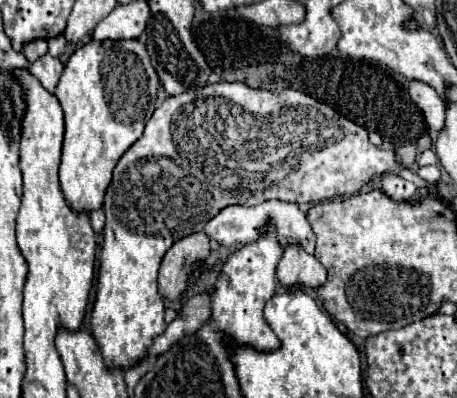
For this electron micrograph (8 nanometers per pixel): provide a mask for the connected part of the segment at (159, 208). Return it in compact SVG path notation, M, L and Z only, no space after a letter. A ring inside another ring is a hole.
M220 82L220 84L212 84L212 86L204 86L200 90L194 90L194 98L192 98L192 90L182 92L178 96L168 96L154 110L152 118L148 120L148 124L144 128L144 134L118 160L118 164L114 168L112 182L106 190L104 206L102 206L104 212L106 212L106 226L104 226L104 232L102 232L104 242L102 242L102 250L100 250L98 290L96 290L96 302L94 302L90 326L92 326L92 334L98 342L98 346L102 350L106 366L120 366L120 368L132 366L138 358L142 358L146 354L152 340L166 330L164 304L162 304L162 296L158 294L158 282L156 282L160 262L176 240L180 240L184 236L190 236L192 232L204 230L206 222L210 218L214 218L222 208L234 206L234 204L238 204L238 206L256 206L256 204L262 204L266 200L284 200L284 202L294 202L294 204L318 204L318 202L326 202L326 200L332 200L332 198L354 196L364 186L376 184L376 180L382 174L388 174L392 170L398 170L396 154L392 150L382 150L378 146L372 146L370 140L368 140L366 128L362 128L362 126L350 122L348 118L340 116L328 104L322 104L322 102L310 98L308 94L302 94L302 92L292 90L292 88L276 94L276 92L268 92L268 90L254 90L254 88L248 88L246 84L240 84L240 82L232 82L232 84Z

